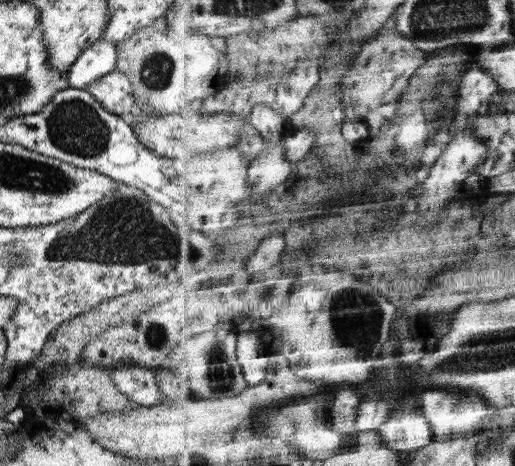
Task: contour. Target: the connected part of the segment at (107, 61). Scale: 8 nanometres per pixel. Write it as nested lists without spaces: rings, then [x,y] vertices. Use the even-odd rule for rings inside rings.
[[[98,38],[92,46],[86,47],[67,71],[68,87],[82,90],[91,81],[114,70],[116,58],[112,44]]]

